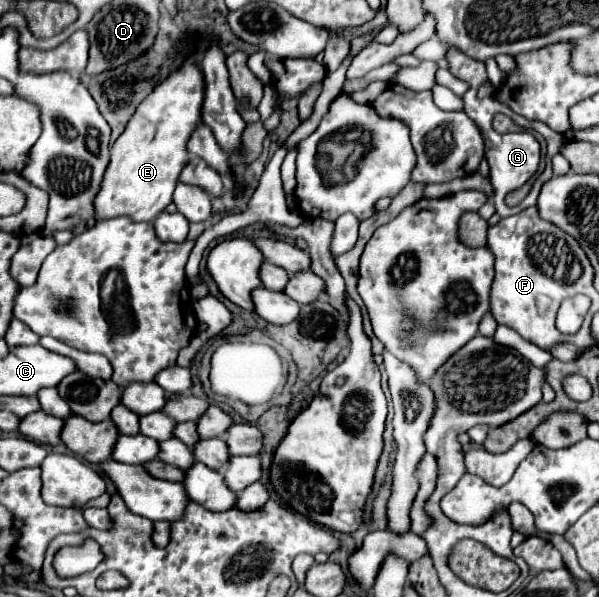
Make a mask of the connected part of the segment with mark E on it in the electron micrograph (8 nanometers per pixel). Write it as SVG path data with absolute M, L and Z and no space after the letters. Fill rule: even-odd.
M190 63L190 65L184 65L182 69L170 73L170 77L164 83L156 85L154 91L140 103L140 107L132 115L130 123L126 125L124 133L110 147L110 163L104 173L100 191L94 197L94 209L96 209L98 221L106 221L106 219L114 219L114 217L130 217L136 223L138 221L154 221L172 203L172 193L178 183L180 171L188 161L186 141L188 141L190 133L194 131L194 127L200 123L202 99L204 99L202 71Z

